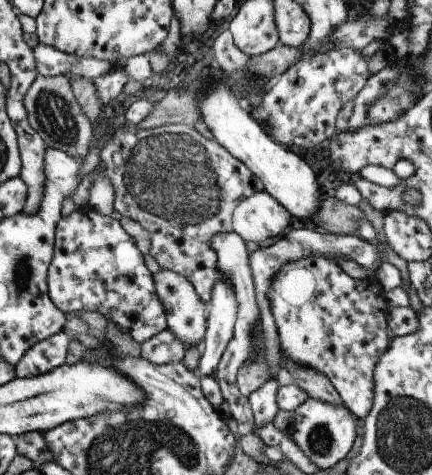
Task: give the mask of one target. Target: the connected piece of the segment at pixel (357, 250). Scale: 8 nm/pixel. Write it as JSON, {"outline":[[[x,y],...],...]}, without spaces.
{"outline":[[[302,227],[302,229],[290,228],[282,239],[274,243],[274,245],[252,251],[249,255],[249,261],[253,274],[255,293],[257,294],[257,305],[259,306],[258,309],[261,317],[260,331],[264,337],[262,344],[266,347],[266,357],[268,357],[268,365],[270,365],[270,371],[272,371],[272,373],[278,371],[278,363],[280,363],[280,355],[278,355],[278,353],[280,353],[281,347],[278,329],[276,329],[274,315],[272,315],[272,309],[270,309],[270,301],[268,301],[268,293],[266,293],[266,291],[268,291],[268,287],[272,285],[272,279],[274,279],[276,271],[281,271],[286,263],[304,259],[304,257],[308,257],[308,255],[316,255],[316,253],[326,255],[326,257],[330,257],[334,262],[336,261],[336,255],[338,255],[340,259],[350,259],[368,271],[376,270],[381,262],[385,260],[382,254],[382,248],[378,243],[369,243],[356,234],[332,234],[319,231],[318,229],[314,231],[314,229],[307,229],[306,227]]]}

